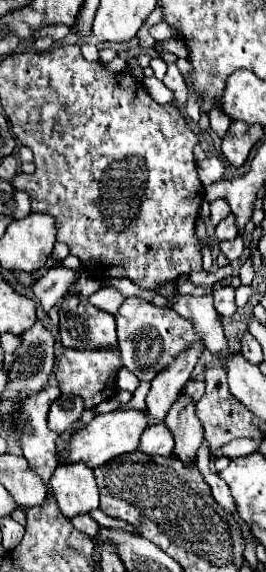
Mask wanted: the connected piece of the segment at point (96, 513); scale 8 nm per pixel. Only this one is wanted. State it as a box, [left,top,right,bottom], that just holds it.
[90,508,138,534]

